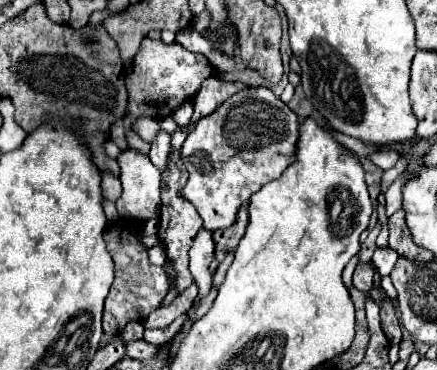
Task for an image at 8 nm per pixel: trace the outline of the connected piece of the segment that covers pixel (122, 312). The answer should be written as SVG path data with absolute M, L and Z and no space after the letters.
M118 219L116 223L108 225L104 231L106 247L114 259L114 283L110 287L110 293L104 303L104 319L102 329L106 337L120 335L130 321L144 321L148 313L158 309L168 293L168 277L164 275L162 267L156 267L148 261L148 249L138 239L138 233L142 229L142 223L126 223L126 219Z

